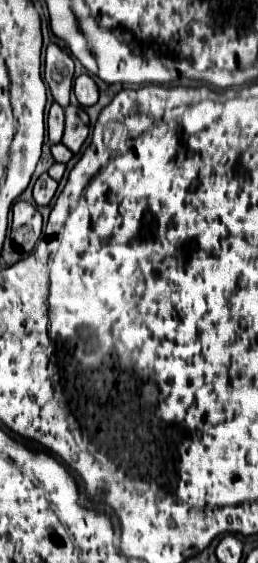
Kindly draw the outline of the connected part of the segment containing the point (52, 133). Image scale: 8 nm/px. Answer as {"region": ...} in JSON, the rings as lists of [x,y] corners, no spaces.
{"region":[[[53,102],[51,110],[49,110],[49,118],[47,118],[47,134],[49,134],[49,142],[51,142],[51,144],[61,142],[63,126],[65,126],[63,108],[61,108],[57,102]]]}

